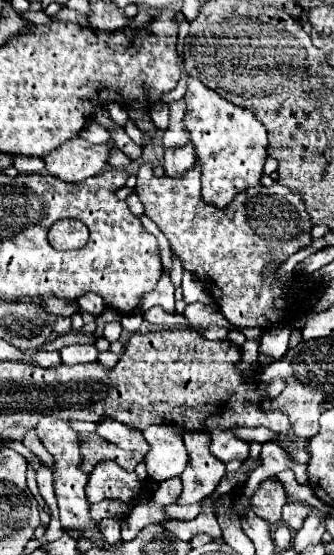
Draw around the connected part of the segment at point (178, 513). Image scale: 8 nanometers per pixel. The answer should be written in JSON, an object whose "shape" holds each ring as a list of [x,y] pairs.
{"shape":[[[200,503],[179,506],[179,504],[171,504],[164,508],[166,514],[177,520],[193,520],[200,513]]]}

